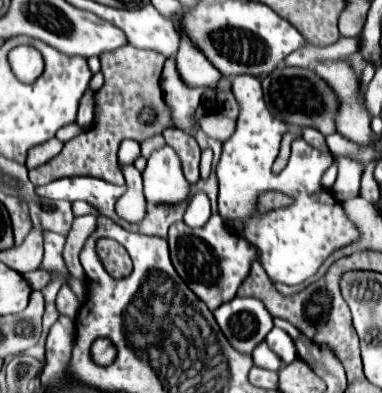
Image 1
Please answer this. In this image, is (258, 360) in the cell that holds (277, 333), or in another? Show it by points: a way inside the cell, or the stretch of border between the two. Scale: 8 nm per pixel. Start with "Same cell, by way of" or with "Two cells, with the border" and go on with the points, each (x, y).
Two cells, with the border (265, 341), (268, 344), (268, 347), (273, 352), (275, 352), (275, 354), (277, 354), (277, 356), (279, 356), (279, 358), (283, 361), (284, 365)

